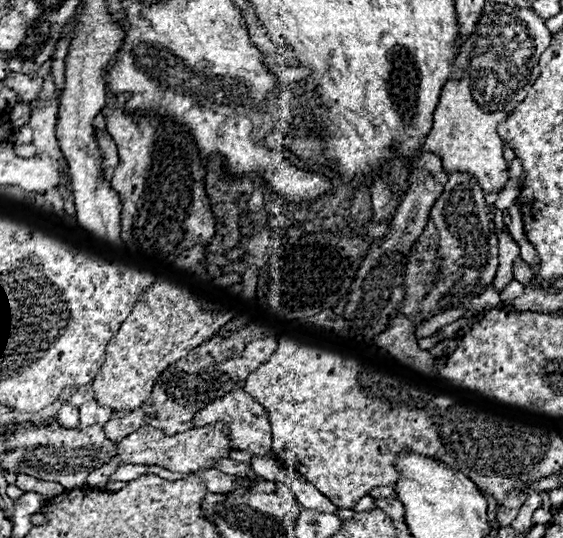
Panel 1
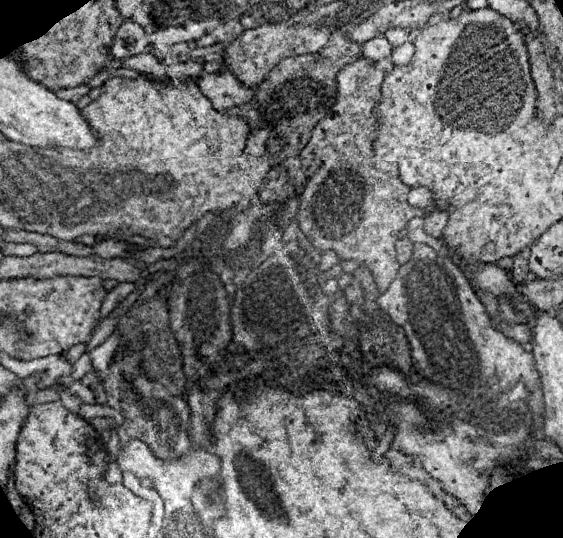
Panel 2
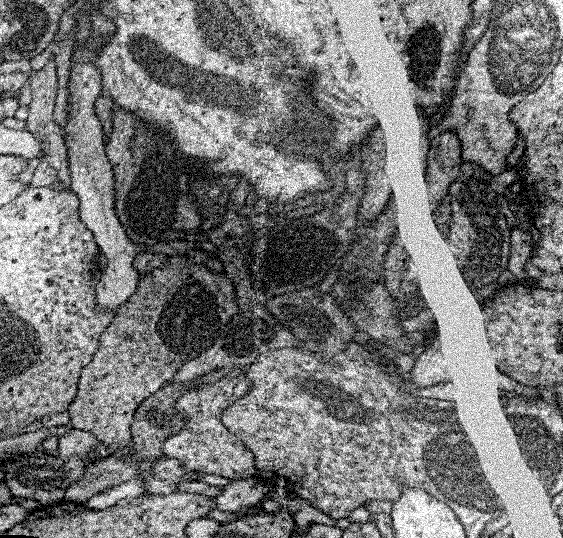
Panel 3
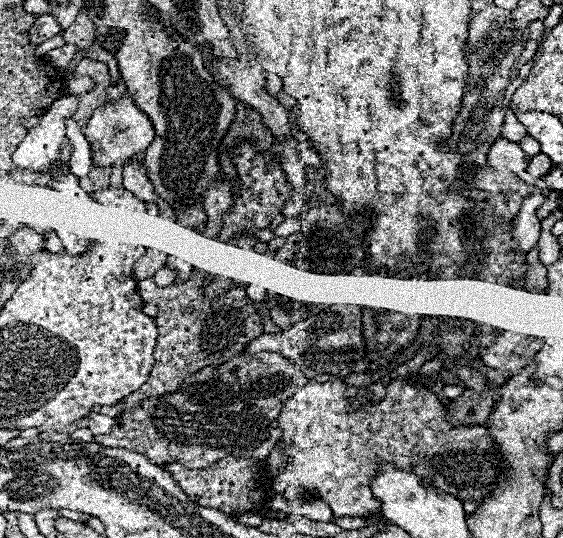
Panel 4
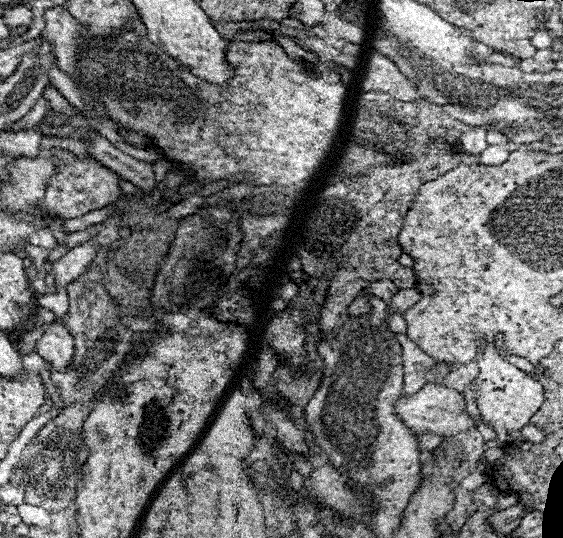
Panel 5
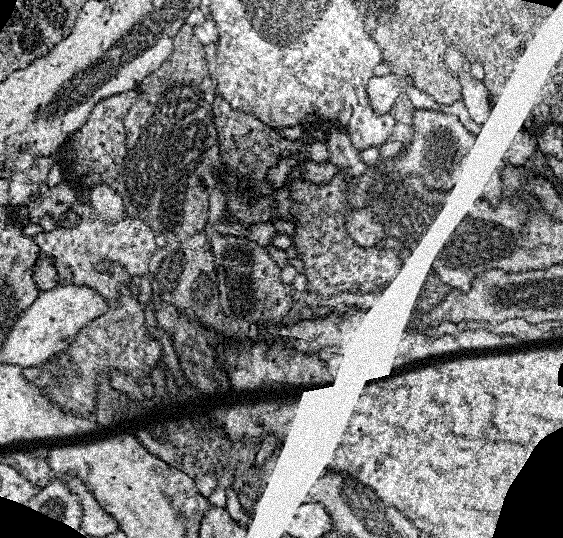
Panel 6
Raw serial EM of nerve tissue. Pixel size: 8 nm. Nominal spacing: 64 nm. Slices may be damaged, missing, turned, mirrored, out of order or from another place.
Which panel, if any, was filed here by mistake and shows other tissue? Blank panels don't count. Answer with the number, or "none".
none

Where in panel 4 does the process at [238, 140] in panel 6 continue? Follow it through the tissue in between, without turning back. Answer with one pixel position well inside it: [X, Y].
[195, 333]

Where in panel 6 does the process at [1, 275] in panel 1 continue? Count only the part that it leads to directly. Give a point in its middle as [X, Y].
[294, 49]

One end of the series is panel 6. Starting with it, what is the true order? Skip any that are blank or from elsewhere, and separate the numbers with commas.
6, 4, 5, 2, 1, 3

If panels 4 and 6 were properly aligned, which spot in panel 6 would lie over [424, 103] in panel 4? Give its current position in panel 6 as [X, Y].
[395, 463]

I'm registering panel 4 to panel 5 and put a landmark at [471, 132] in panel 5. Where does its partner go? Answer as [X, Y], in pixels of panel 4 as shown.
[104, 442]

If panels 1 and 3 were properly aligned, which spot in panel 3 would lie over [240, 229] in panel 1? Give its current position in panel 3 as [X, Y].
[227, 214]

